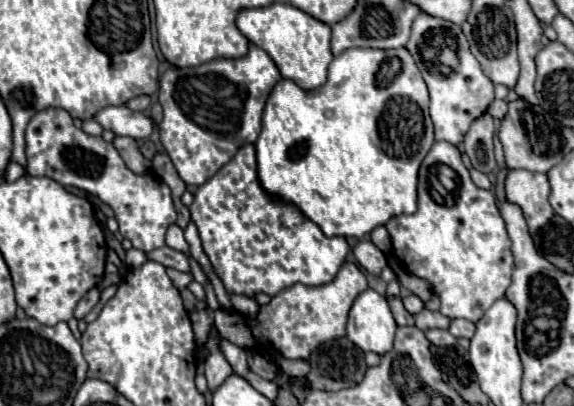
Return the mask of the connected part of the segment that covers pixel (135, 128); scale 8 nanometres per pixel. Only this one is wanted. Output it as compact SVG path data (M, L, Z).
M125 104L121 106L109 106L103 108L95 120L103 126L113 130L117 136L129 136L135 140L143 140L149 138L153 132L153 120L149 116L145 116L143 112L135 112L131 108L127 108Z

